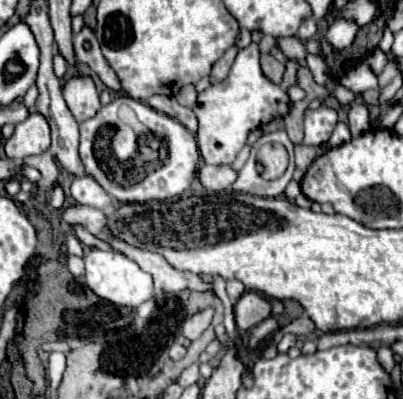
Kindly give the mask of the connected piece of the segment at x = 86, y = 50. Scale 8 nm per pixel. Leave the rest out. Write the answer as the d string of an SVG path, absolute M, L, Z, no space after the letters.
M83 27L83 31L73 37L73 49L75 49L77 61L87 63L109 89L121 91L119 79L113 73L113 69L109 67L109 63L105 61L103 53L99 49L99 43L97 43L97 39L95 39L95 35L93 35L93 31L89 27Z

